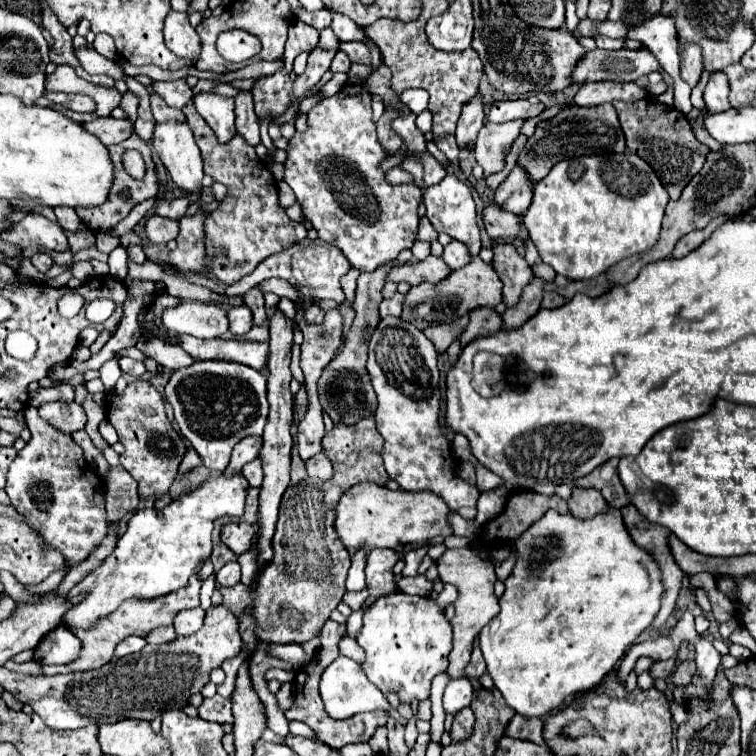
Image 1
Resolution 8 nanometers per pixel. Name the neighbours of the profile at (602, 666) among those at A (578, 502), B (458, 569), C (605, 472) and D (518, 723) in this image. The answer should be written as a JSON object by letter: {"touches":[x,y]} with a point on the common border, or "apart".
{"A":{"touches":[590,517]},"B":{"touches":[491,618]},"C":{"touches":[614,506]},"D":{"touches":[527,717]}}

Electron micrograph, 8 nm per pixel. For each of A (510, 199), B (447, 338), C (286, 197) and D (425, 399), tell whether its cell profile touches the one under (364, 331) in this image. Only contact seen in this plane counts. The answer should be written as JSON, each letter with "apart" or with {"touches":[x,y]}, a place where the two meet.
{"A":"apart","B":"apart","C":"apart","D":{"touches":[368,371]}}

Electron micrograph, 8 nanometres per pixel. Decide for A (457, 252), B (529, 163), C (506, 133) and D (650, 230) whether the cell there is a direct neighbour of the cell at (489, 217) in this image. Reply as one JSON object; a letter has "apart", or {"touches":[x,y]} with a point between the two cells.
{"A":"apart","B":"apart","C":"apart","D":{"touches":[526,229]}}

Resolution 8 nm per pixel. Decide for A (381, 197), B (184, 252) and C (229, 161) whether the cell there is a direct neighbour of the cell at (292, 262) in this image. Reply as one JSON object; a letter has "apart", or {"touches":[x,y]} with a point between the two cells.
{"A":{"touches":[339,249]},"B":{"touches":[194,272]},"C":{"touches":[257,266]}}

